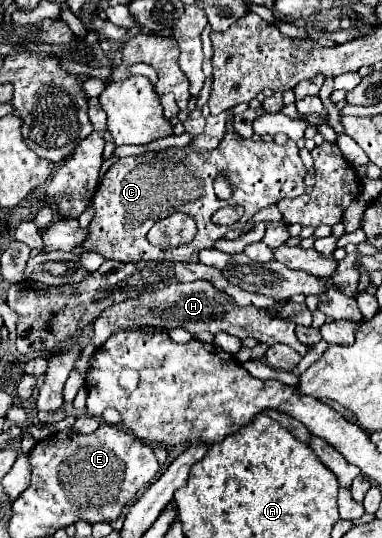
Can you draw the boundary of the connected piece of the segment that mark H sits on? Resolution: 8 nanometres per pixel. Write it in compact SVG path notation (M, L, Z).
M196 280L192 284L178 284L178 286L166 286L162 290L154 290L150 294L144 294L140 298L134 300L126 300L120 302L108 310L104 310L98 320L94 322L94 338L92 344L94 346L102 346L102 342L106 342L108 336L112 336L118 330L138 330L138 328L160 328L160 330L172 330L172 328L184 328L192 334L200 334L200 332L210 332L210 334L218 334L218 332L226 332L238 338L246 338L252 336L258 342L266 342L266 344L288 344L290 348L294 348L296 352L300 352L300 356L304 356L308 352L308 346L300 344L294 328L296 324L290 322L290 318L282 318L280 310L286 302L276 302L270 308L258 310L258 308L242 308L238 306L226 292L214 288L212 282L206 280Z

